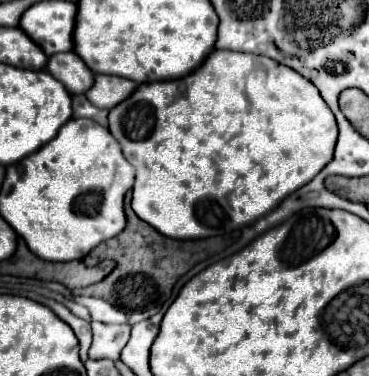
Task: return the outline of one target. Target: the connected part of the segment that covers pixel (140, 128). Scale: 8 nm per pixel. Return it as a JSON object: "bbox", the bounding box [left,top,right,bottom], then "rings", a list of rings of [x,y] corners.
{"bbox":[108,50,338,240],"rings":[[[214,50],[214,54],[210,54],[198,70],[194,70],[184,78],[172,82],[140,84],[128,100],[120,102],[116,108],[110,110],[108,120],[110,120],[110,132],[120,142],[126,160],[136,168],[136,184],[132,188],[132,210],[138,214],[138,218],[154,226],[160,234],[176,240],[222,236],[266,216],[286,196],[306,186],[306,182],[310,182],[334,158],[334,146],[338,138],[336,118],[332,110],[326,106],[324,98],[318,94],[318,88],[310,80],[302,78],[296,70],[290,70],[270,58],[244,54],[244,52],[230,52],[230,50]]]}

